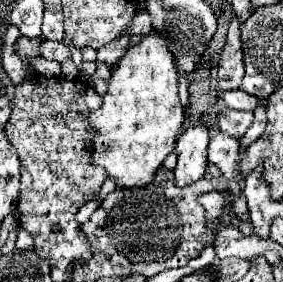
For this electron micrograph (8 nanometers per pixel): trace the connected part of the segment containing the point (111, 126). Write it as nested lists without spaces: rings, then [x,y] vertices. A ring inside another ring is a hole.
[[[157,30],[141,36],[139,44],[131,44],[125,56],[111,68],[109,88],[97,112],[89,114],[95,128],[93,162],[107,170],[109,178],[117,180],[119,188],[145,186],[163,164],[167,154],[175,148],[183,128],[185,112],[180,105],[179,72],[173,58],[159,58],[151,54],[151,44],[167,44],[167,38]],[[149,50],[149,54],[145,52]],[[147,54],[147,58],[145,58]]]

